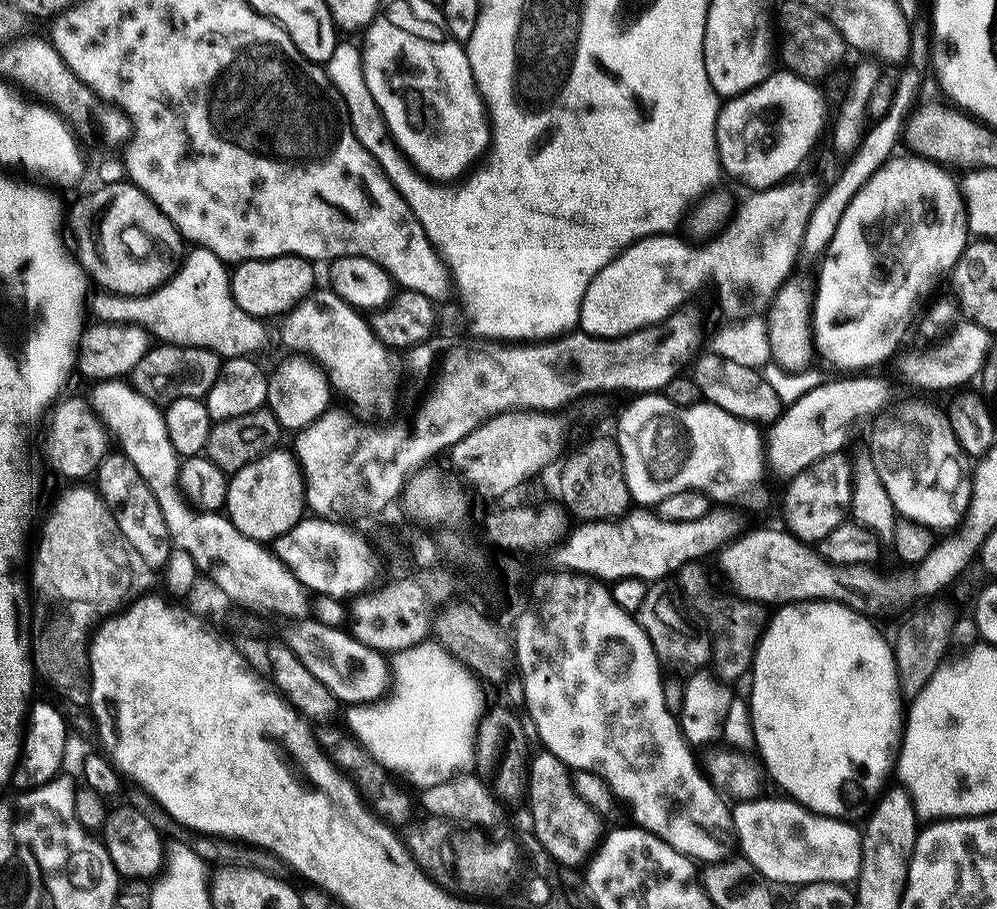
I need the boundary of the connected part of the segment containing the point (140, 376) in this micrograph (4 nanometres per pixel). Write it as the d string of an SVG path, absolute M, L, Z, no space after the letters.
M160 342L149 347L143 358L132 368L130 383L143 396L161 406L167 406L172 401L187 396L204 398L207 397L218 378L221 363L221 357L208 348L178 346L177 344Z

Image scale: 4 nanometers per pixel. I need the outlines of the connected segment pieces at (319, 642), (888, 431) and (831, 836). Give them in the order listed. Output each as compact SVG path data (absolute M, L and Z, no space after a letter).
M312 619L293 623L286 636L286 643L306 669L326 686L341 705L359 706L379 701L385 695L383 692L390 688L390 664L385 653L371 649L360 638L354 638L340 628L331 628Z
M912 404L909 408L902 409L893 420L888 420L873 430L870 453L882 486L903 519L937 533L947 533L961 527L972 501L973 469L970 467L969 457L961 452L958 438L954 438L954 430L943 411L940 413L926 404Z
M791 798L780 799L784 800L772 800L757 808L752 802L740 804L740 817L737 815L734 820L734 835L740 839L739 851L744 859L773 885L799 886L823 880L847 885L857 881L863 862L861 829L846 822L847 819L811 812Z

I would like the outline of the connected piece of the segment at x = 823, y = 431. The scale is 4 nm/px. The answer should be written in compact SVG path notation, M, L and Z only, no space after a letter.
M852 374L849 380L828 380L825 384L816 384L809 392L804 392L792 405L781 411L777 420L771 423L772 430L767 434L770 441L770 456L778 463L784 464L788 474L797 474L804 468L810 467L816 460L822 459L832 452L839 452L848 440L848 427L859 420L868 420L876 416L892 400L892 388L876 374Z

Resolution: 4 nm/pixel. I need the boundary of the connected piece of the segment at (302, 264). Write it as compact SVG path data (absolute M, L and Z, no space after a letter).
M275 256L265 260L239 261L230 272L232 297L234 302L238 302L238 306L242 310L246 310L246 314L251 316L269 318L268 316L274 316L278 312L285 313L294 308L297 302L304 299L309 292L313 291L315 284L312 283L316 280L316 272L312 268L315 268L313 261L302 256Z

